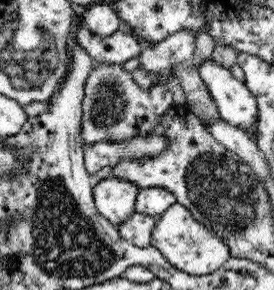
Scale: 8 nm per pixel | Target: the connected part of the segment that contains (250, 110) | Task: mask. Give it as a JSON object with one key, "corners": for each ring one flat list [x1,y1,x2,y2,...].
{"corners":[[212,58,201,62,198,69,217,104,220,117,252,135,256,128,257,104,246,83,236,79,230,69]]}

